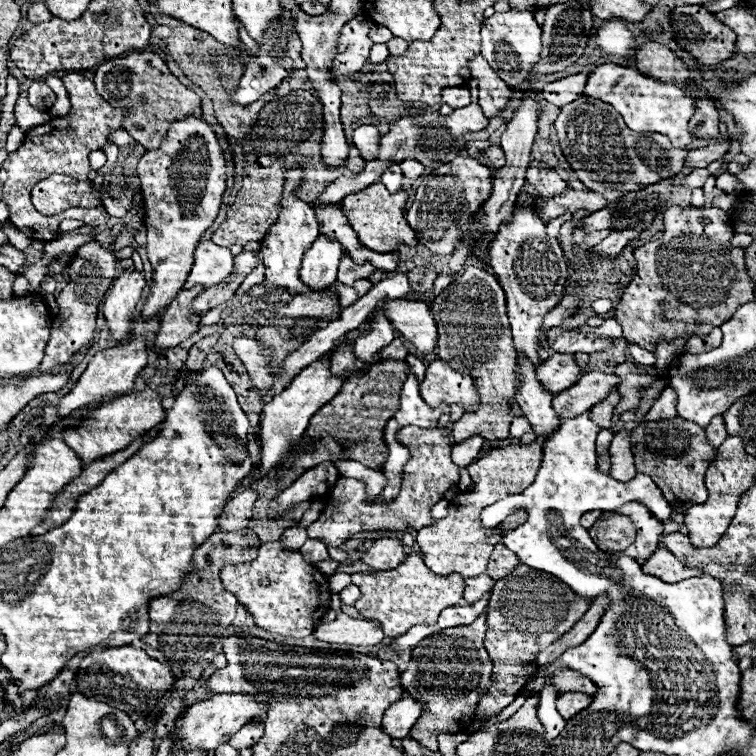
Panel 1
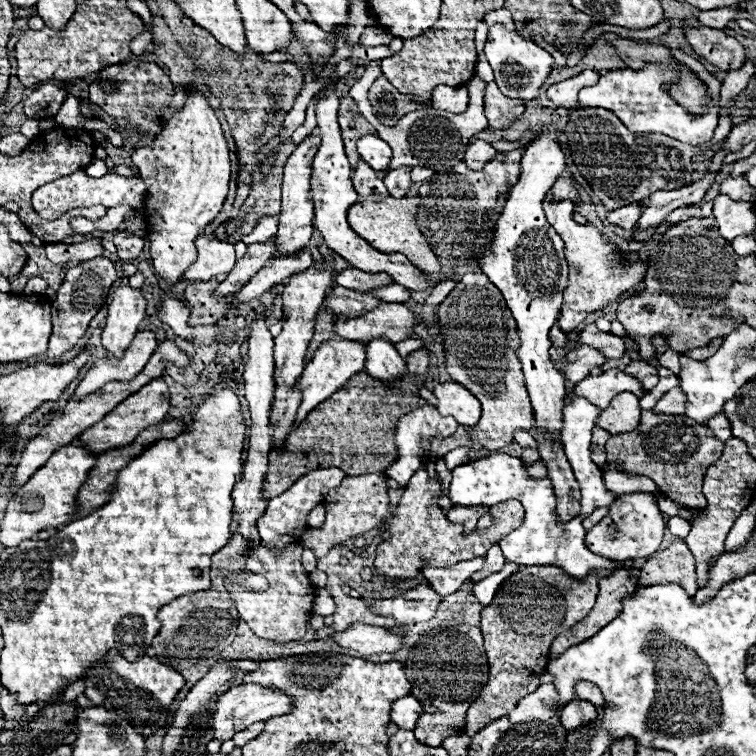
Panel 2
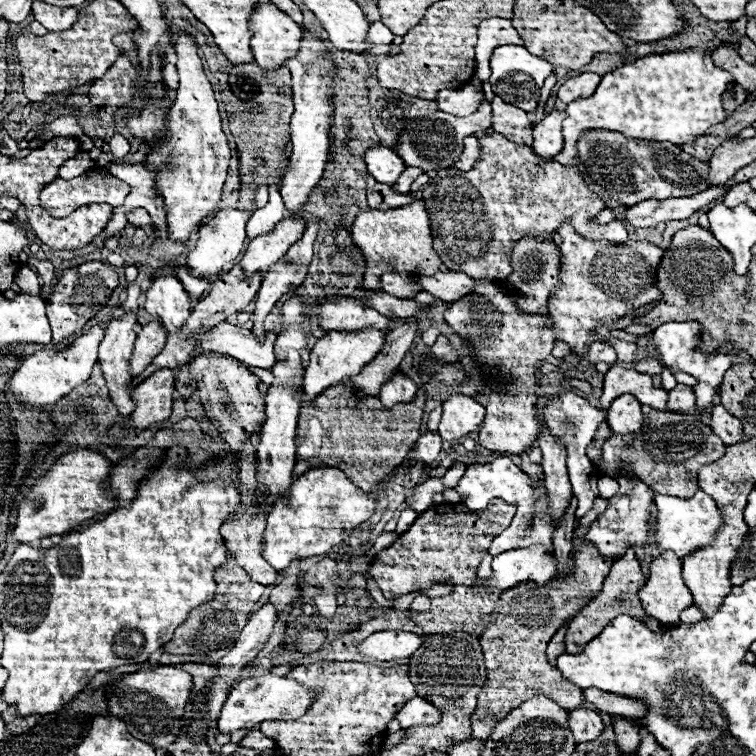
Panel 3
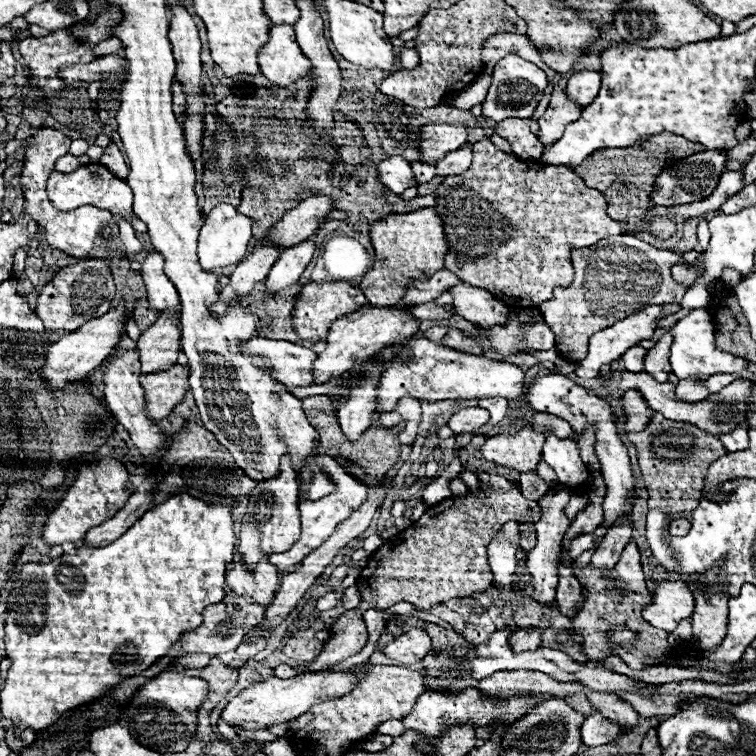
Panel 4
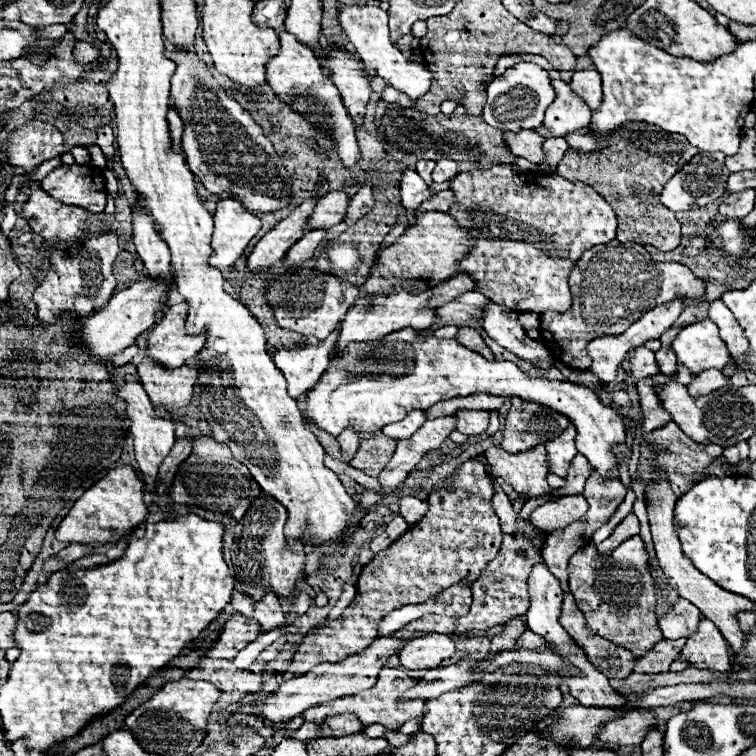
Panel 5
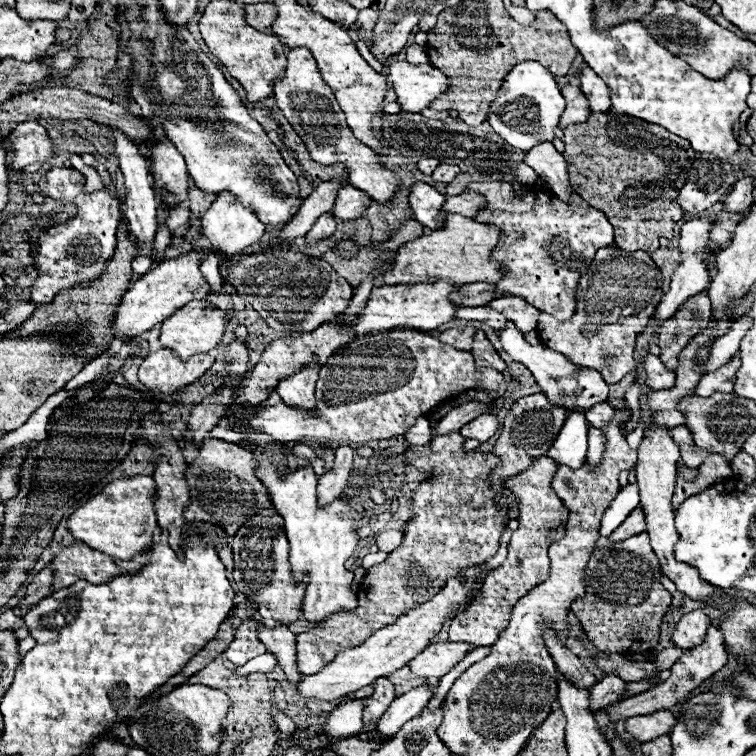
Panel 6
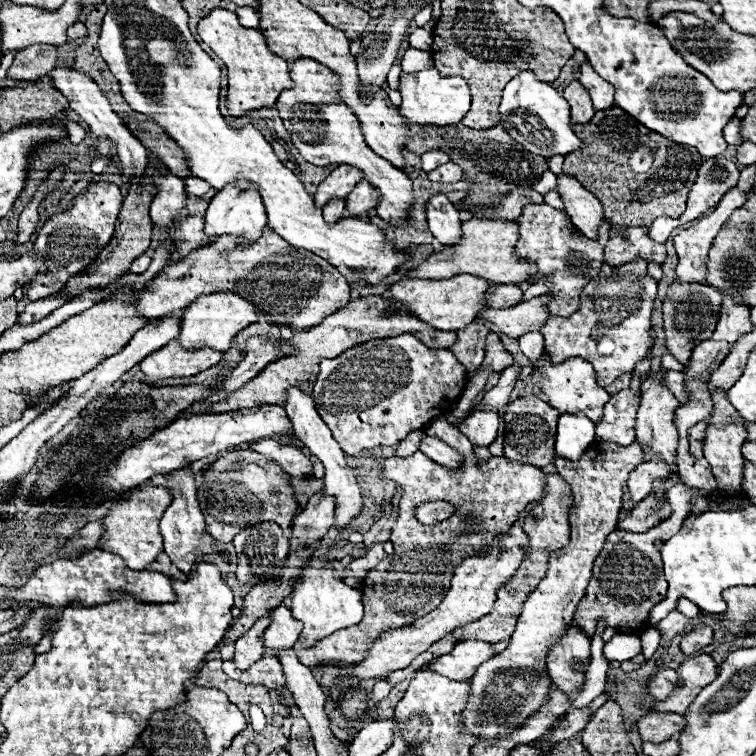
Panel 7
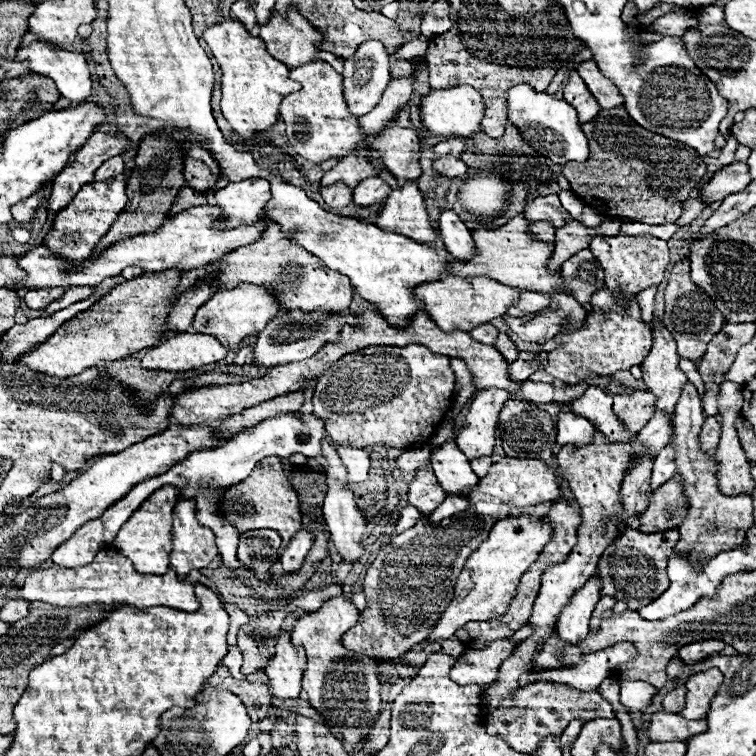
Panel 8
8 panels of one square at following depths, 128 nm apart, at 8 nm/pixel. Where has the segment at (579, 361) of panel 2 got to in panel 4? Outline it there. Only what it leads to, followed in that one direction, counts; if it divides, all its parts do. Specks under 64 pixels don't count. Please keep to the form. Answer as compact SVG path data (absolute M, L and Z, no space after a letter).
M662 304L650 306L650 308L646 308L646 310L638 312L638 314L628 316L626 320L620 320L620 322L614 324L612 328L606 328L606 330L602 330L602 332L594 334L594 336L590 338L590 344L588 344L588 356L578 362L576 374L578 374L580 378L594 378L604 364L612 364L614 360L620 360L620 356L622 356L628 348L636 346L636 344L642 342L642 340L650 340L650 338L654 336L654 330L658 328L656 322L658 322L660 318L664 318L664 316L666 316L666 310L664 310Z

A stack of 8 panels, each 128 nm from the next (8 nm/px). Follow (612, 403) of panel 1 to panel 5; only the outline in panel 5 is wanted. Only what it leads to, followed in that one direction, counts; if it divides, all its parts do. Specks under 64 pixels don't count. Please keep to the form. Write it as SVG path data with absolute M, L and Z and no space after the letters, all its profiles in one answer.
M658 374L654 378L642 378L636 384L638 394L640 394L642 414L644 414L644 422L642 422L644 432L662 428L664 424L668 424L672 420L672 416L668 416L668 412L664 412L664 408L660 408L660 396L656 396L656 390L654 390L656 384L668 384L668 382L676 382L676 378Z

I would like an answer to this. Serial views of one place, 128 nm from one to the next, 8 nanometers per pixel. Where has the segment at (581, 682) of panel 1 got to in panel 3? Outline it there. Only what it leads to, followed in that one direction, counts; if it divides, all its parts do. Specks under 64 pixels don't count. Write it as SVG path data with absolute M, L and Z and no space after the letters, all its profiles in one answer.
M586 688L584 690L584 700L592 702L598 710L612 714L612 716L624 716L624 718L642 718L648 714L648 706L630 696L618 696L612 692L604 692L598 688Z

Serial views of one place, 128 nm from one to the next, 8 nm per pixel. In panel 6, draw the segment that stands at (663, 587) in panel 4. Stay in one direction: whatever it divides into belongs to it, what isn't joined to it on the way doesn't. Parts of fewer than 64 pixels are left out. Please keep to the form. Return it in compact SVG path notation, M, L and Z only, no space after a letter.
M694 610L678 622L672 634L672 642L682 650L694 648L696 644L704 642L704 632L708 628L710 628L710 618L704 612Z

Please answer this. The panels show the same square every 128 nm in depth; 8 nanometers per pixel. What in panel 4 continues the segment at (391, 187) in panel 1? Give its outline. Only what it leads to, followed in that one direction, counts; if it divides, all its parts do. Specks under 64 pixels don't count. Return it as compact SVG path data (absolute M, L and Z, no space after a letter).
M412 162L412 170L414 170L414 176L418 180L418 184L424 184L424 182L430 182L436 174L434 174L434 166L432 164L424 164L424 162Z

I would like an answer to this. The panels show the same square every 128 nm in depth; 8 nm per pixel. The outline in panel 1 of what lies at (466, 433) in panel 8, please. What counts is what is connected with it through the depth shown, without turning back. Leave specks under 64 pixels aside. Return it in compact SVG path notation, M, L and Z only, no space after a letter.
M434 360L426 370L426 378L420 384L420 394L426 404L458 404L464 412L476 412L478 392L472 378L452 370L446 362Z

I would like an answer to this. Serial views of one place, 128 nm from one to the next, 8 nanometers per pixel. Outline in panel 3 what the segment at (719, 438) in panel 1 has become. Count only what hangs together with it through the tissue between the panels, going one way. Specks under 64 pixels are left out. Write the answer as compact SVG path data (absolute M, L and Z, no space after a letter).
M714 406L712 408L712 424L710 428L714 430L716 436L722 438L722 442L728 444L738 444L748 440L742 432L742 424L740 420L736 420L724 406Z

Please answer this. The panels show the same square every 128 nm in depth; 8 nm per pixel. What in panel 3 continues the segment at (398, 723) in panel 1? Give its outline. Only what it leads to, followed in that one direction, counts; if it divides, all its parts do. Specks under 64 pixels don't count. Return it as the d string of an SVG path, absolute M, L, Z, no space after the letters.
M416 696L416 698L412 698L410 702L404 704L404 708L398 712L396 720L402 724L402 728L432 726L432 724L440 722L440 716L442 716L442 712L434 704Z

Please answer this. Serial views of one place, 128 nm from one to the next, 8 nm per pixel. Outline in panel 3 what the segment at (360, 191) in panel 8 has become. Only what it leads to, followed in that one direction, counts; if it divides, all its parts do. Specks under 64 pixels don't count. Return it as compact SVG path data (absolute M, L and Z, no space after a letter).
M290 216L280 220L268 234L252 238L240 262L244 268L244 274L250 276L258 270L266 272L268 266L284 258L288 248L302 238L304 230L306 230L306 218Z

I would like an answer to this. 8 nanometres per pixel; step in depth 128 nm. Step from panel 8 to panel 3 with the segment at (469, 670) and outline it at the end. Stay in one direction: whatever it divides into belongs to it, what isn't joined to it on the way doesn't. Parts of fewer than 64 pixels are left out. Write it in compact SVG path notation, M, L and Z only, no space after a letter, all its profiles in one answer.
M384 630L368 636L362 644L358 644L358 650L366 656L372 656L380 662L410 658L412 652L416 652L422 644L422 636L406 630Z

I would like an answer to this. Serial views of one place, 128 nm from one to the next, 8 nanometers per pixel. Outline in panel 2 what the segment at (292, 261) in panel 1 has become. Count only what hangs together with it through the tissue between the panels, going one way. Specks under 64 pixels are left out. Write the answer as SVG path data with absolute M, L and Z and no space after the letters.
M308 134L296 150L290 154L286 166L284 166L284 182L282 182L282 212L280 212L280 224L278 224L278 256L300 252L310 236L312 236L312 218L314 218L314 204L312 204L312 160L320 146L320 134Z

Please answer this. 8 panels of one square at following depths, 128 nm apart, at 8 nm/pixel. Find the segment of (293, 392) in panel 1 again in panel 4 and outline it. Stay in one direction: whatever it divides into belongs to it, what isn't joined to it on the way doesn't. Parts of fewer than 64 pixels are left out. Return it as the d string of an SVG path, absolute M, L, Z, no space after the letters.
M400 302L396 306L386 306L386 308L372 308L364 306L356 314L344 314L344 318L338 318L330 326L330 334L326 338L328 346L324 352L318 354L314 362L314 384L328 382L330 378L340 378L344 372L354 368L356 364L368 360L372 354L376 354L380 348L400 342L404 338L414 336L420 330L420 320L414 318L408 312L408 304Z

